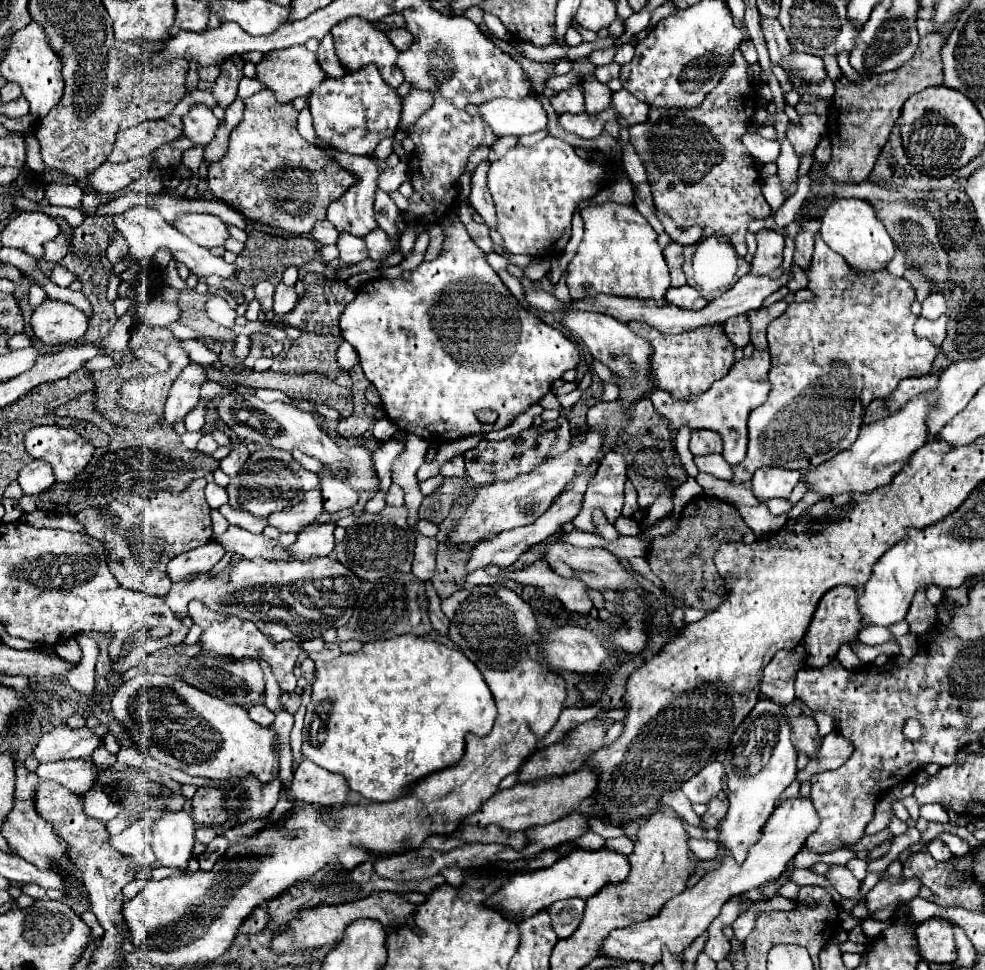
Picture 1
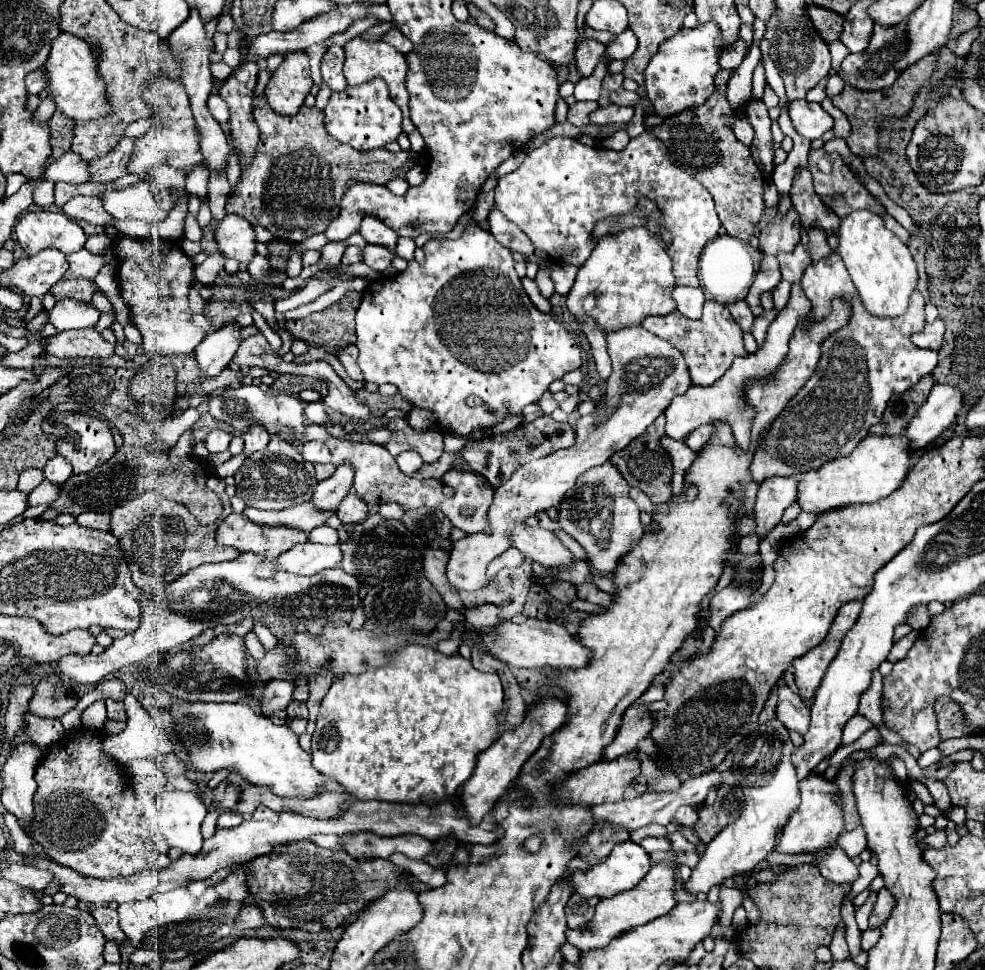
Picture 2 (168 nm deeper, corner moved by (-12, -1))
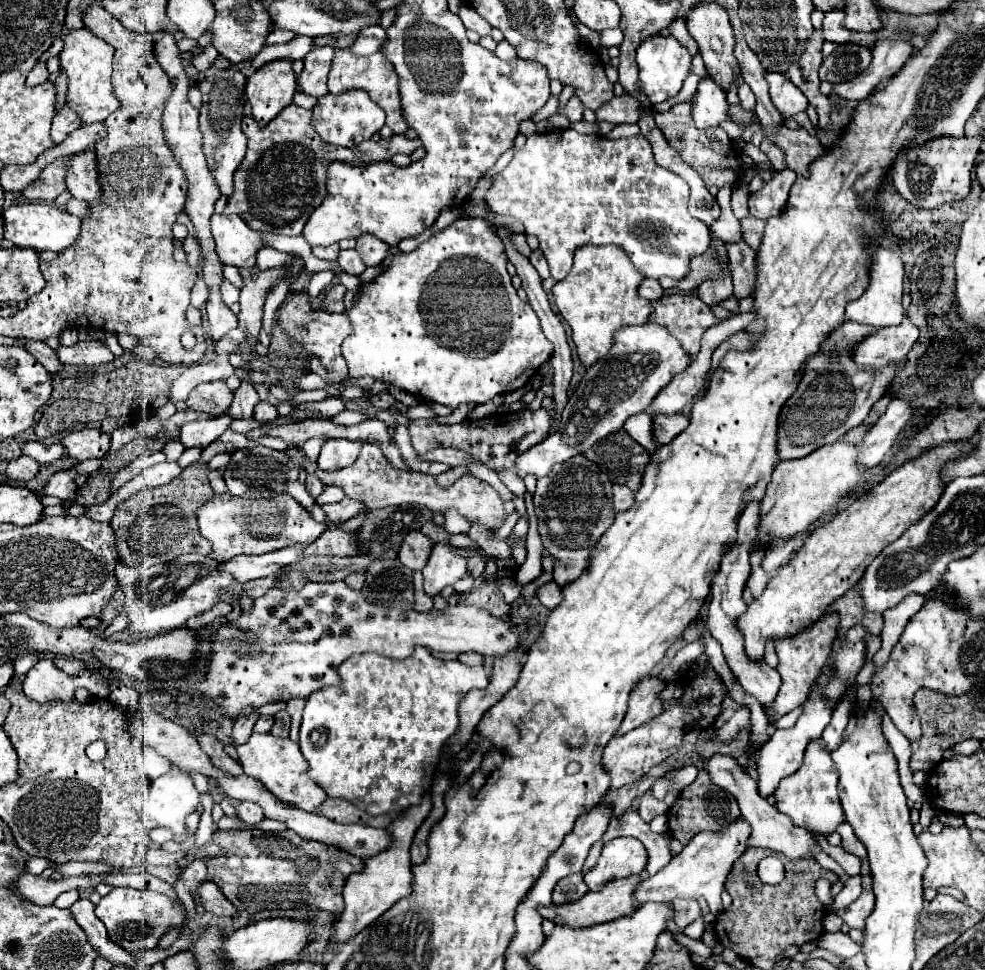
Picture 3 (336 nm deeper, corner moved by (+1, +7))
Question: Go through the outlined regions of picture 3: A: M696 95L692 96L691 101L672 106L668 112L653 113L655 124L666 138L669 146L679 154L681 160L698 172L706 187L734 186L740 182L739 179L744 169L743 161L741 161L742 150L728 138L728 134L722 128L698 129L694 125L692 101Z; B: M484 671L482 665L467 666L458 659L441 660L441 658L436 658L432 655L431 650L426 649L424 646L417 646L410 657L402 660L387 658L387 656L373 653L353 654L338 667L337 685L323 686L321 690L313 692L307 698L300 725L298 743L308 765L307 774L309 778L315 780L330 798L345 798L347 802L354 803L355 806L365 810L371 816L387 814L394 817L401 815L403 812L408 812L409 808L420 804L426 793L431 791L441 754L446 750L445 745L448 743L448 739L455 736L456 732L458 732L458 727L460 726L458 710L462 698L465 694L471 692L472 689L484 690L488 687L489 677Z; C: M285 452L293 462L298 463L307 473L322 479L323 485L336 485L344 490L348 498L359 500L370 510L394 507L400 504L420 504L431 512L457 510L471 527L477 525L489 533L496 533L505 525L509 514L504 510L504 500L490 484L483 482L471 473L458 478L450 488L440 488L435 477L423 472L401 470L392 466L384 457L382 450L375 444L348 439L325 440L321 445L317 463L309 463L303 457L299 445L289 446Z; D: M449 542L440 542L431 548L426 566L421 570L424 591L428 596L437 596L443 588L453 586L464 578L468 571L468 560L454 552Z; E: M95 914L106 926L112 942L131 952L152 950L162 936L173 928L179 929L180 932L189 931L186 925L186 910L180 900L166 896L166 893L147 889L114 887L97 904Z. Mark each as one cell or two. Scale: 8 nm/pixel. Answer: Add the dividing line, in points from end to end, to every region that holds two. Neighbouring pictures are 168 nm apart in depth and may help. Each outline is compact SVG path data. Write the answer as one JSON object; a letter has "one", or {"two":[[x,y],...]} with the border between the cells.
{"A":"one","B":"one","C":{"two":[[364,442],[358,450],[357,456],[349,465],[327,472],[321,469],[317,463]]},"D":"one","E":"one"}

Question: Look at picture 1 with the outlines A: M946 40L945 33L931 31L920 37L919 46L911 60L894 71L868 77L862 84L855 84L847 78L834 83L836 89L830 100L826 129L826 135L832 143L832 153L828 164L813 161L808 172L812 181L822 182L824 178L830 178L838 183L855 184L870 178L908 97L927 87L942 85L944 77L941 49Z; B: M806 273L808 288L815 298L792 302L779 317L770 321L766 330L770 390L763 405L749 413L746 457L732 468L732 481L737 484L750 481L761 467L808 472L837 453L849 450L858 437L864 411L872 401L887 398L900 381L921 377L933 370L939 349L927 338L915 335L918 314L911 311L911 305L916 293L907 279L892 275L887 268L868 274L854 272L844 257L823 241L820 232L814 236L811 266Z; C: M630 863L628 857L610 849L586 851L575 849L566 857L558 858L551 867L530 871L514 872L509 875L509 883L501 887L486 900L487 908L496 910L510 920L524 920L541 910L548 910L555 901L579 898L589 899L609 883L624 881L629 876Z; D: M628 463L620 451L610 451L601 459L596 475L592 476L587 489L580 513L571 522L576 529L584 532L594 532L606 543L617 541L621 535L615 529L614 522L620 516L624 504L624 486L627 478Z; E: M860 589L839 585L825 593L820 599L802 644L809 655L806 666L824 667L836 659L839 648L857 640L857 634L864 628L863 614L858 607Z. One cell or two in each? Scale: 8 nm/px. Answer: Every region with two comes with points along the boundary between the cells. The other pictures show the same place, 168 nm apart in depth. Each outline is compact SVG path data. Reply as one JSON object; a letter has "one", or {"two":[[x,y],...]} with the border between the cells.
{"A":"one","B":"one","C":"one","D":{"two":[[613,523],[597,507],[591,514],[591,524],[594,531]]},"E":"one"}

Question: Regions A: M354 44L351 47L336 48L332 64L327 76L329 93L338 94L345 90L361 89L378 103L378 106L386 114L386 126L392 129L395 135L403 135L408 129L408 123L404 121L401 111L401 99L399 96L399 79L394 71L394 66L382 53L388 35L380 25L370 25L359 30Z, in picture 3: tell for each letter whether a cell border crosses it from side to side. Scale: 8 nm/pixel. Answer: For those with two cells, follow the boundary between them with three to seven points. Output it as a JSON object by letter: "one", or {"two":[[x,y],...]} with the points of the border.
{"A":{"two":[[350,47],[358,55],[368,55],[375,51],[380,51]]}}

